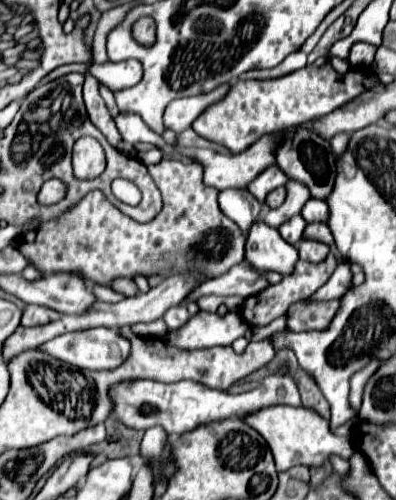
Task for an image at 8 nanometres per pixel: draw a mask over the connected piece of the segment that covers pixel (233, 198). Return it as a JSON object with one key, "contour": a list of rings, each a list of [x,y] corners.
{"contour":[[[222,190],[218,204],[220,210],[234,220],[244,234],[248,234],[252,224],[258,222],[262,214],[262,204],[248,190]]]}

